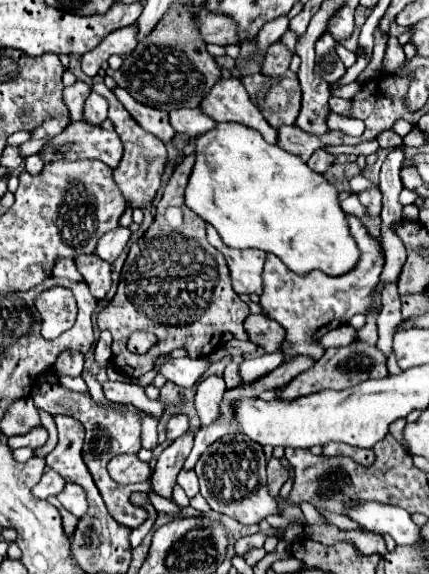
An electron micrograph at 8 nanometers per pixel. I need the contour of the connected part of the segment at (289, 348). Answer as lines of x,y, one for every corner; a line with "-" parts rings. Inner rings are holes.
348,215
350,231
360,247
360,261
358,265
342,275
342,277
330,277
320,271
312,271
306,277
300,277
292,273
276,255
266,257
264,265
264,293
260,297
262,309
268,311
268,317
278,321
286,329
284,343
280,345
280,351
284,353
284,363
292,359
292,355
308,355
310,359
318,361
324,355
324,347
320,347
320,337
350,321
356,313
368,315
368,311
378,311
374,301
374,291
380,281
380,271
384,267
382,253
378,249
378,243
368,235
360,219

